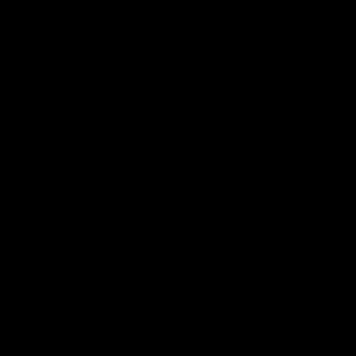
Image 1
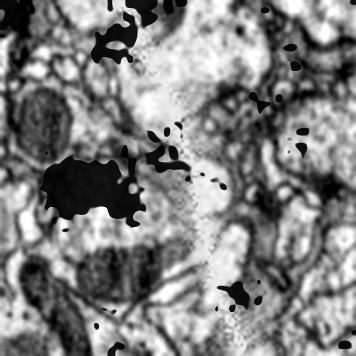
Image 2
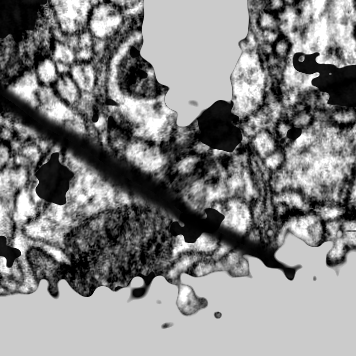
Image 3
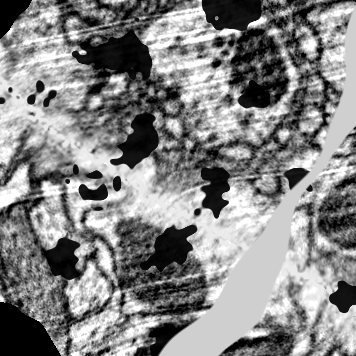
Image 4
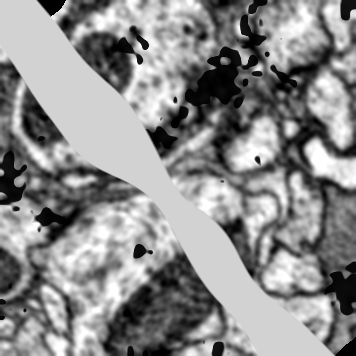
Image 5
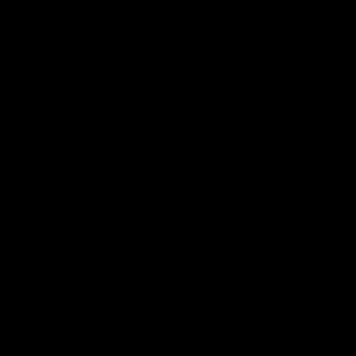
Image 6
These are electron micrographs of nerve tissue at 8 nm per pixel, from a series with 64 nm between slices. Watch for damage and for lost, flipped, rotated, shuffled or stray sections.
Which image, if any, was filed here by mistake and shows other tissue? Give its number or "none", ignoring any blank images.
none

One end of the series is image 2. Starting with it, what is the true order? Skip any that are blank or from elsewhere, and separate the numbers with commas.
2, 4, 5, 3

